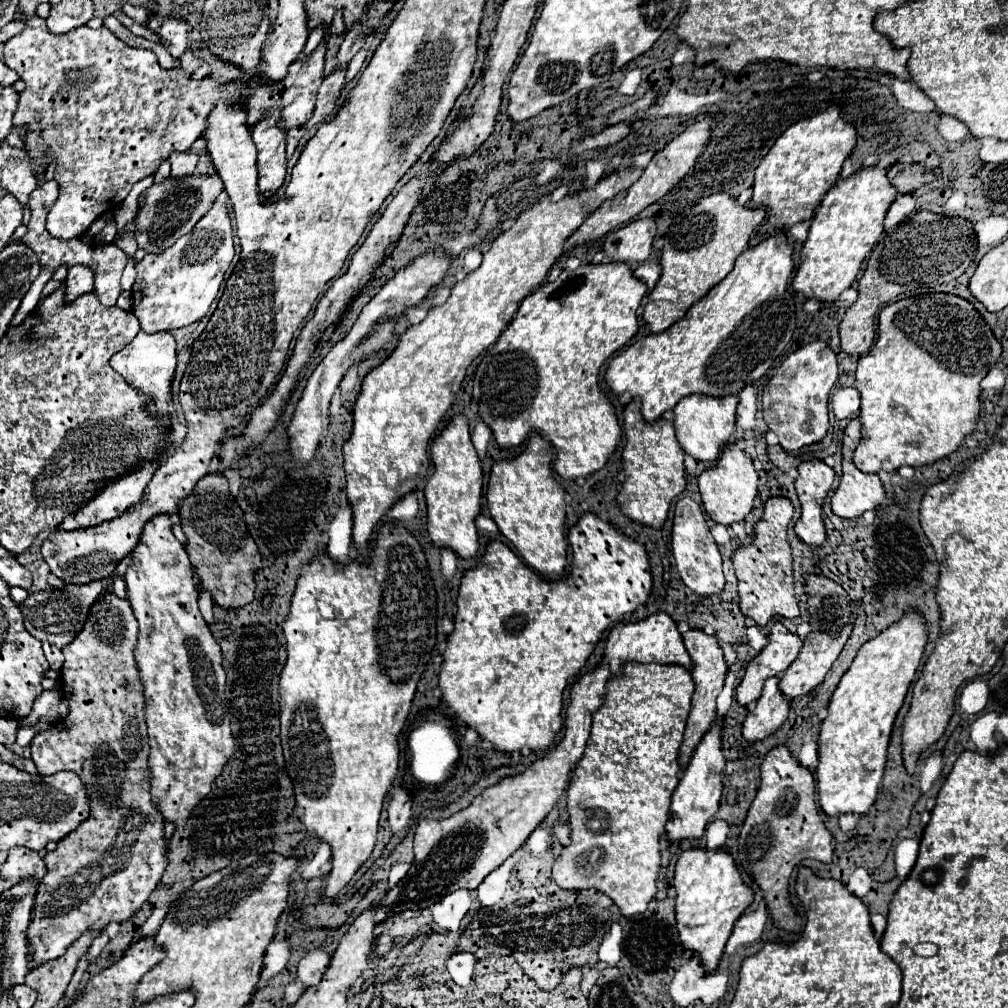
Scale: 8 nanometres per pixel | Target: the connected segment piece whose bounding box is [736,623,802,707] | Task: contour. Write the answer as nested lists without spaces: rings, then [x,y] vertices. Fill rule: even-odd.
[[[774,623],[768,635],[768,645],[750,661],[746,675],[736,691],[736,701],[740,705],[750,705],[762,695],[764,681],[784,673],[802,649],[802,639],[790,633],[782,623]]]

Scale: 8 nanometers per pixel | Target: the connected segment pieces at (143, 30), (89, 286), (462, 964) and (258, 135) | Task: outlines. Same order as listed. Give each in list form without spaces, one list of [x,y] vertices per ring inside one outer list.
[[[118,13],[116,17],[118,17],[120,22],[126,26],[134,35],[146,38],[153,42],[160,41],[159,35],[156,35],[154,32],[150,31],[147,27],[139,25],[124,13],[122,13],[122,15]]]
[[[72,267],[66,277],[66,301],[72,301],[94,289],[94,273],[88,267]]]
[[[454,953],[448,961],[448,973],[454,979],[456,985],[470,985],[472,983],[472,975],[474,975],[474,965],[476,965],[476,957],[472,953]]]
[[[280,111],[252,127],[252,139],[258,151],[258,191],[270,199],[286,179],[286,135],[278,123]]]

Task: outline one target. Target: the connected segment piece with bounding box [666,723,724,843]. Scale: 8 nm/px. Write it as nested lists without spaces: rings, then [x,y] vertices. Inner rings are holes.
[[[714,723],[712,729],[704,735],[700,745],[696,747],[690,765],[684,769],[680,783],[672,797],[672,817],[666,825],[668,841],[682,841],[682,839],[702,839],[704,831],[720,807],[722,799],[722,769],[724,769],[724,755],[720,749],[720,725]]]

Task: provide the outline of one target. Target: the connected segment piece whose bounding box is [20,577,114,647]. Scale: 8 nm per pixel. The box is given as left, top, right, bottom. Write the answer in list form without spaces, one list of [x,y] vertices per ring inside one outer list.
[[[114,577],[102,579],[102,581],[92,581],[86,585],[66,585],[64,591],[62,589],[44,589],[44,591],[34,591],[28,595],[28,599],[20,605],[24,621],[26,621],[26,631],[30,635],[34,635],[40,641],[48,641],[56,647],[64,647],[68,645],[84,627],[92,603],[96,603],[96,599],[104,597],[110,591],[110,585],[114,583]]]

